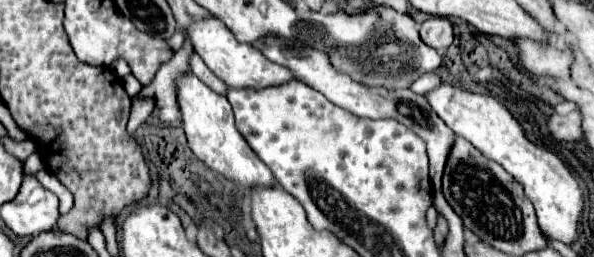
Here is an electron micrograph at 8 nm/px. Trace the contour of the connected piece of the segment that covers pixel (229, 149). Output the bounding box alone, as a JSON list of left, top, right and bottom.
[177,74,275,190]

